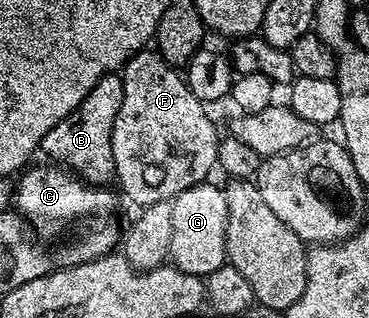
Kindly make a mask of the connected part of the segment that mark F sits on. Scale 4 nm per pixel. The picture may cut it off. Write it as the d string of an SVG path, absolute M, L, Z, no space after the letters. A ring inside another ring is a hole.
M144 48L142 50L137 51L133 57L131 57L125 65L123 65L123 69L121 71L121 77L123 79L123 87L125 88L125 100L121 100L121 112L117 112L117 120L113 120L113 164L115 165L115 182L117 183L118 189L121 191L123 189L123 194L128 198L129 201L135 205L135 208L142 208L144 206L148 206L149 204L157 204L158 202L171 202L179 193L185 192L186 189L193 188L195 185L201 185L206 183L208 179L212 176L211 169L214 171L217 166L217 148L219 147L219 139L221 137L220 131L215 131L215 122L213 119L207 115L208 107L201 100L197 100L197 96L193 96L193 92L189 92L189 88L187 87L187 79L184 77L182 73L176 67L170 66L167 61L160 56L158 49L155 48Z

